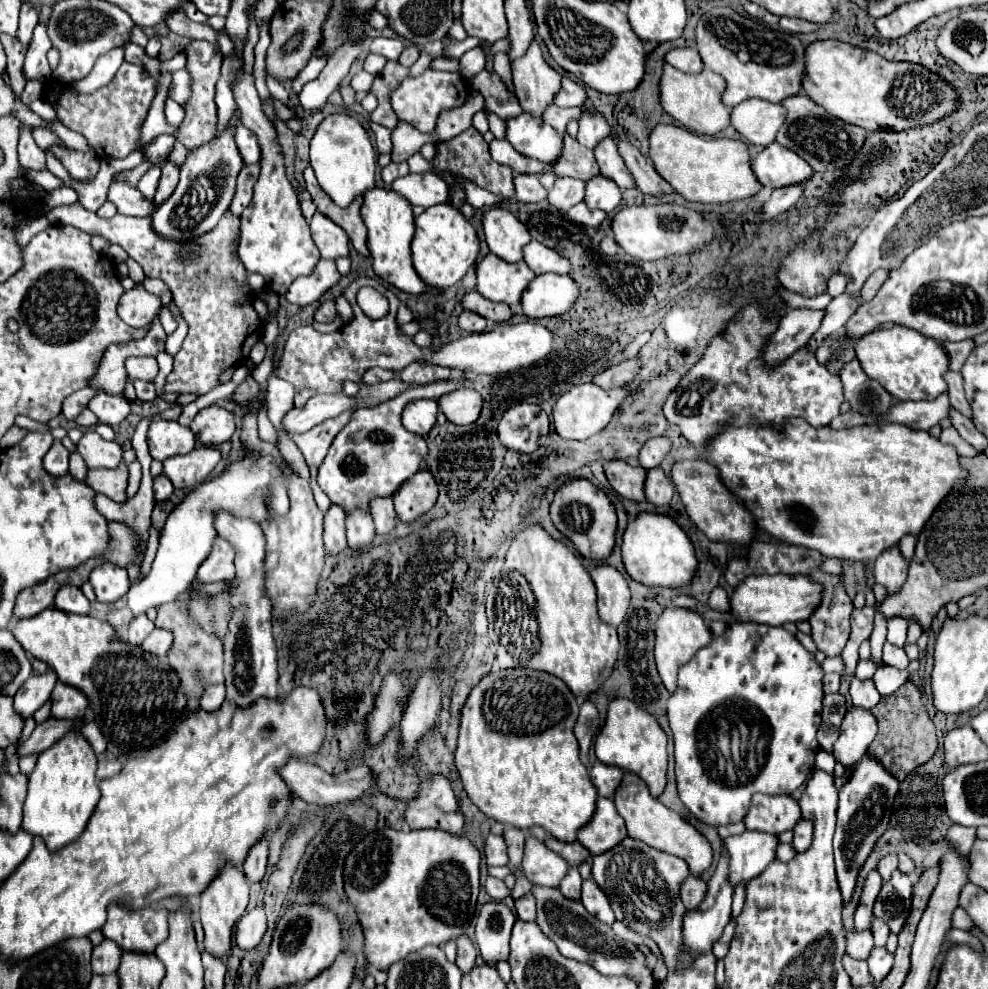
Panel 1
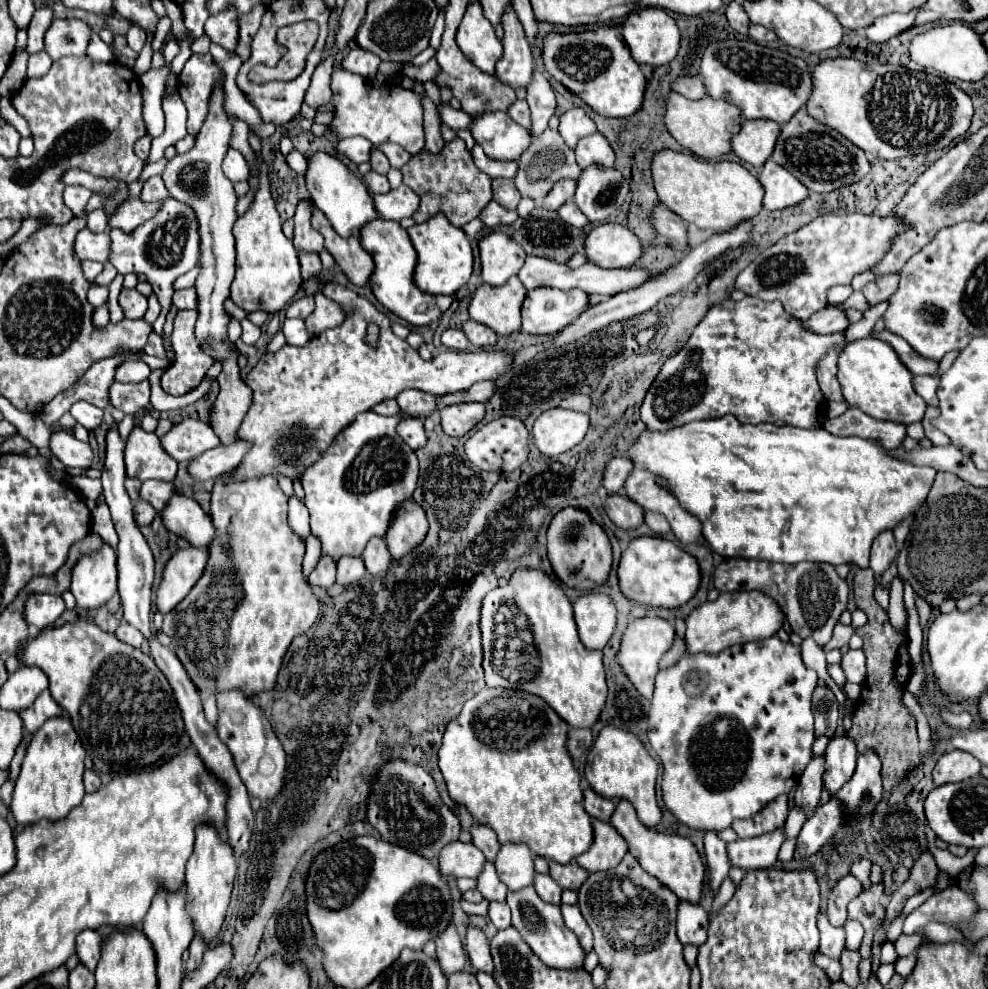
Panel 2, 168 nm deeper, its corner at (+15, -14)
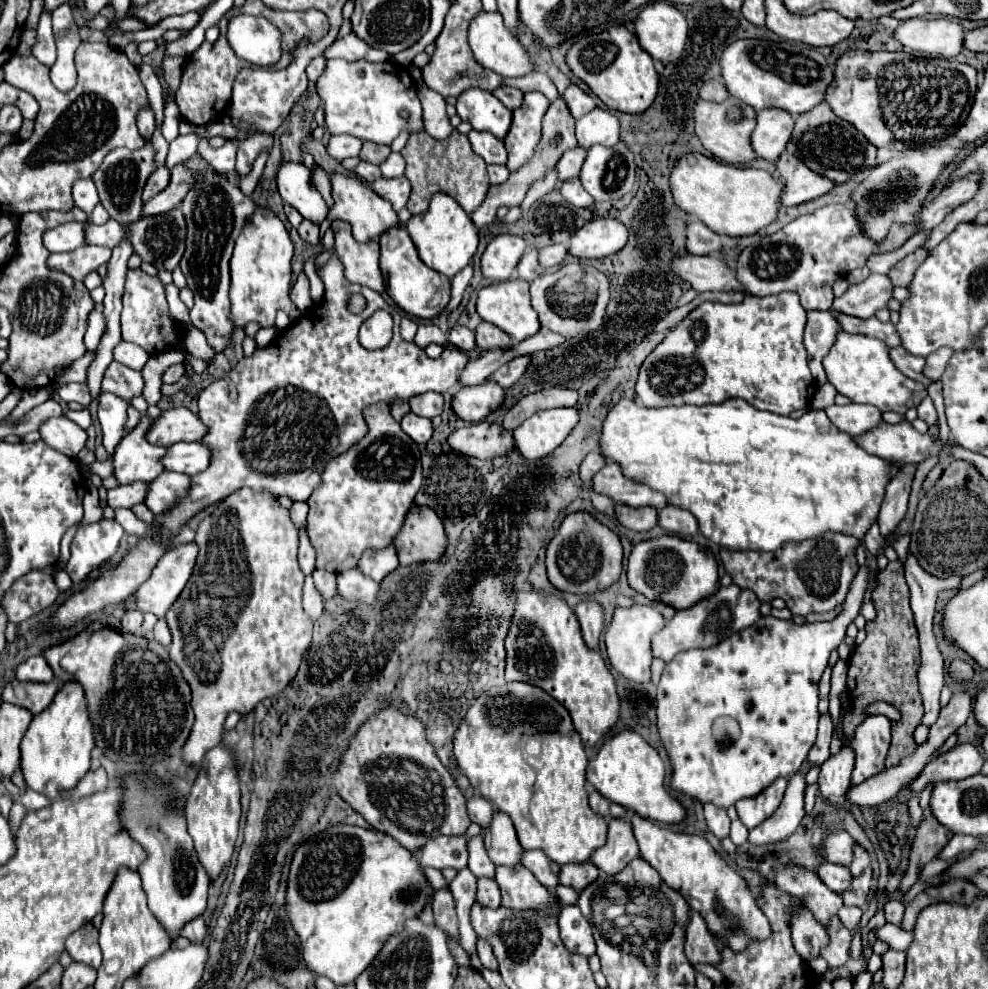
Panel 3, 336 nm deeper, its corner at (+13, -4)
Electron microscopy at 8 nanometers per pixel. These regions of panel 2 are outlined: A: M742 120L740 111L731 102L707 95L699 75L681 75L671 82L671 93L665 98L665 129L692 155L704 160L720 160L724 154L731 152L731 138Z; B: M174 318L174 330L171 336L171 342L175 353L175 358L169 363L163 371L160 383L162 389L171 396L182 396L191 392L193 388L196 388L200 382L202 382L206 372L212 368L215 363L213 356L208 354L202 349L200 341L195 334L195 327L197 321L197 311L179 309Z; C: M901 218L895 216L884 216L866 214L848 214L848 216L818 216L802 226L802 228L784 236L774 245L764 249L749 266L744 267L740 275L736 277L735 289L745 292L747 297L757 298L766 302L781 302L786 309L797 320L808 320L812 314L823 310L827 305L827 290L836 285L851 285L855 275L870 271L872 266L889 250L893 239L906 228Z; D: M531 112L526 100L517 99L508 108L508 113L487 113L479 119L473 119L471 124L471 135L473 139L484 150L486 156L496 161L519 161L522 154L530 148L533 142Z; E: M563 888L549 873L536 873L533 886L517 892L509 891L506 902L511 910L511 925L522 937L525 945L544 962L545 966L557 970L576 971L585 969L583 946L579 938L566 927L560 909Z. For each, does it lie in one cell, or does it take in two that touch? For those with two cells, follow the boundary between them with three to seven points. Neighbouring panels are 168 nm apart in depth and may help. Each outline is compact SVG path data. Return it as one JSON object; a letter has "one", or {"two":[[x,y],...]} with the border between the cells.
{"A":{"two":[[671,91],[677,91],[690,99],[707,95]]},"B":"one","C":"one","D":{"two":[[507,113],[514,121],[529,131]]},"E":{"two":[[533,886],[535,891],[545,901],[559,905]]}}

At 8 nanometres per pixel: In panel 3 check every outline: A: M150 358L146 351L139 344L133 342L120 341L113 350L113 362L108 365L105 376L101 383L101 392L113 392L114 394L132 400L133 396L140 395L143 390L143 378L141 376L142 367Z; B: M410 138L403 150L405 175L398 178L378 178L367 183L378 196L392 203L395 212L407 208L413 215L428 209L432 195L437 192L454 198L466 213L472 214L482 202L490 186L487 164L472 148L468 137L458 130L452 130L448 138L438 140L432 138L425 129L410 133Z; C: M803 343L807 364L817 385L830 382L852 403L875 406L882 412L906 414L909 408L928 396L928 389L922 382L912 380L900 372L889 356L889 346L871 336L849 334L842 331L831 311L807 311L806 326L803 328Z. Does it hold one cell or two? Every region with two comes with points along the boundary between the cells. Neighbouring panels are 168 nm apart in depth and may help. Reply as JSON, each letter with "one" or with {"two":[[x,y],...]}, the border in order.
{"A":{"two":[[113,361],[119,361],[140,371]]},"B":{"two":[[405,174],[410,184],[410,192],[405,207]]},"C":{"two":[[841,331],[836,335],[832,345],[822,359],[823,370],[828,381]]}}

